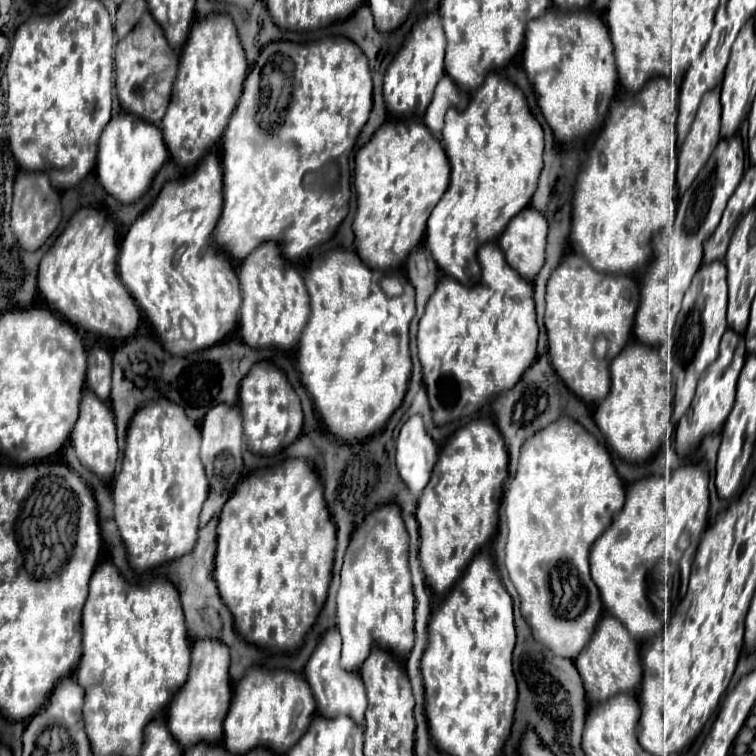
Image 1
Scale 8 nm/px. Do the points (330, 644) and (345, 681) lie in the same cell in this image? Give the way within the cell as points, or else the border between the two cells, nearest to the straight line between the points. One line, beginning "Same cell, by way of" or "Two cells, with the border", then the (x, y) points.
Same cell, by way of (341, 677)

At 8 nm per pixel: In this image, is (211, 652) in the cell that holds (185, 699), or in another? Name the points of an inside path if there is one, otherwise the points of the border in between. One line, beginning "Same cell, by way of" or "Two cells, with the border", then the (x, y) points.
Same cell, by way of (198, 677)

